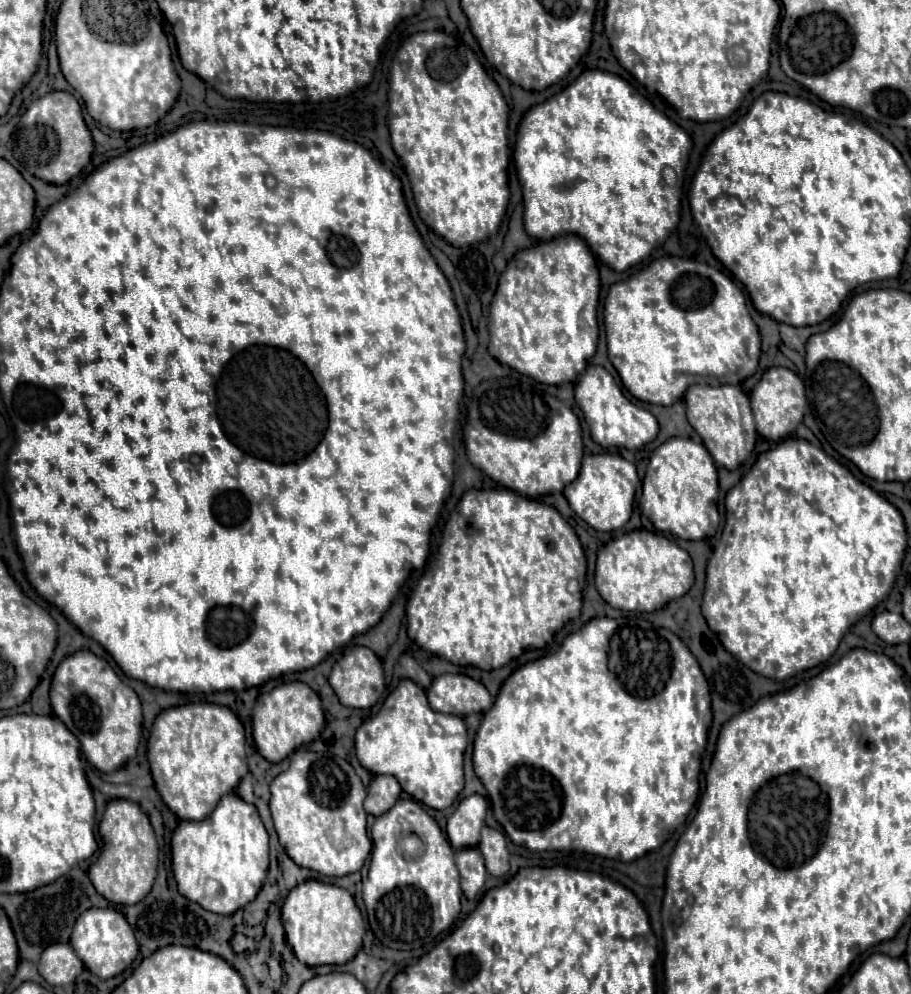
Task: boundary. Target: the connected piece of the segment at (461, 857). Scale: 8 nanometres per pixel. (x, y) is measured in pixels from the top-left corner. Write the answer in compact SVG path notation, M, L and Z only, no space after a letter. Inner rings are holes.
M477 848L459 850L455 854L455 866L461 874L461 888L463 888L465 898L475 900L485 884L485 878L487 878L483 856L479 854Z

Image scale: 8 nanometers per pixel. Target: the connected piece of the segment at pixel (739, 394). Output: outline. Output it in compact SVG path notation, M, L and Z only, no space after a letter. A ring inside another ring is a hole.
M691 386L685 394L685 406L689 424L701 436L709 454L715 458L715 464L735 470L747 460L754 449L757 432L755 429L750 431L749 419L748 428L745 423L745 418L753 416L749 395L739 386Z

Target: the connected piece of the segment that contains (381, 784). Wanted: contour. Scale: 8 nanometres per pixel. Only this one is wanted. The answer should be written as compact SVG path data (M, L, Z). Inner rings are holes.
M375 776L367 788L365 810L367 814L385 814L401 796L401 786L393 776Z

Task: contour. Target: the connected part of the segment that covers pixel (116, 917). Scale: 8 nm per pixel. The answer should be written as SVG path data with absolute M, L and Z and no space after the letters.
M113 908L85 910L73 926L73 934L71 934L69 944L73 946L75 954L79 954L85 968L99 978L119 976L121 972L125 972L133 964L133 960L139 954L139 946L137 946L131 926L127 924L125 916Z

